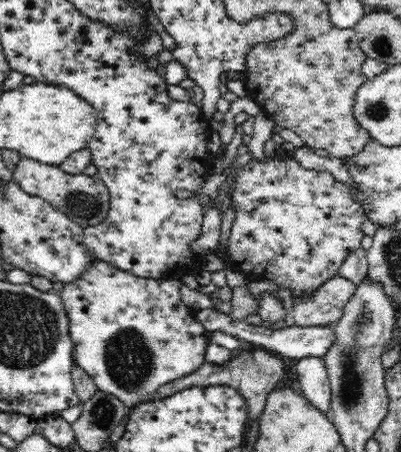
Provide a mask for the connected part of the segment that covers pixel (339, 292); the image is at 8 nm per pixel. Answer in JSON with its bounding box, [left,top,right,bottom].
[283,276,357,326]

